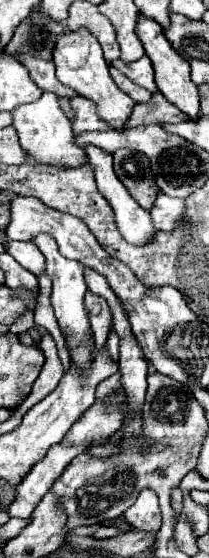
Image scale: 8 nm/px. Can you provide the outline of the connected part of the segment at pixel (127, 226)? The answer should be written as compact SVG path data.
M86 145L88 161L94 169L96 185L98 191L110 201L114 213L116 213L116 223L124 239L132 245L144 245L150 241L150 237L156 233L150 213L144 211L128 193L128 189L122 185L122 181L116 177L112 169L112 155L94 147Z

